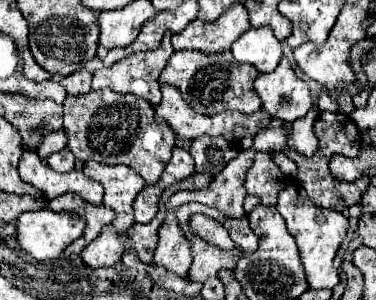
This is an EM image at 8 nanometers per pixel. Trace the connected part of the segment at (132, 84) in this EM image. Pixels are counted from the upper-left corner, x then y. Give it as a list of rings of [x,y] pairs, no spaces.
[[[165,32],[163,36],[163,42],[157,50],[151,50],[151,52],[139,52],[139,54],[131,54],[127,58],[123,58],[121,62],[113,64],[111,68],[105,68],[105,70],[97,70],[93,74],[93,84],[91,88],[93,90],[99,90],[99,88],[111,88],[113,92],[117,94],[133,94],[133,96],[139,96],[139,98],[145,98],[147,102],[151,102],[153,106],[157,106],[161,102],[161,90],[159,90],[159,74],[161,70],[165,68],[167,60],[171,58],[173,54],[173,46],[171,46],[171,32]]]

